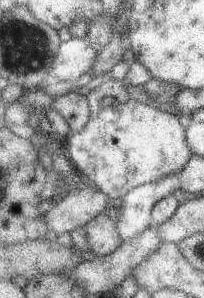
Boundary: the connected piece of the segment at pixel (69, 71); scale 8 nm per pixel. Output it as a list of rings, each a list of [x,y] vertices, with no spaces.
[[[72,37],[62,42],[50,75],[57,81],[73,83],[95,67],[97,57],[99,57],[98,47],[94,46],[88,37]]]

